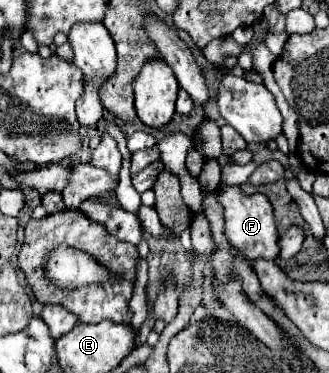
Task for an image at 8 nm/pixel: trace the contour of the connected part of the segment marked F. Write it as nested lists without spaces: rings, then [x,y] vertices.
[[[221,186],[217,190],[217,200],[219,204],[223,204],[225,212],[225,236],[241,256],[245,256],[251,262],[259,258],[275,260],[279,256],[279,232],[273,222],[273,208],[267,196],[263,194],[245,196],[239,190],[239,186]]]

